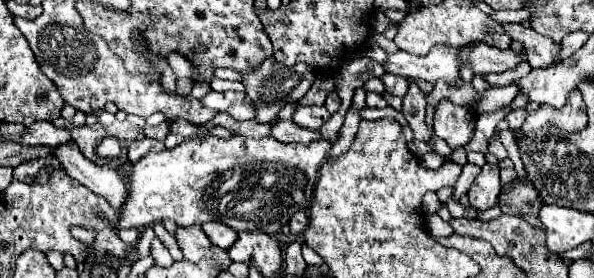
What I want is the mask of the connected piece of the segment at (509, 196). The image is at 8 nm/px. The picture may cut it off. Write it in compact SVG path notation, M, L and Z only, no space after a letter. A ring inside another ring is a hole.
M516 178L510 184L502 184L498 206L502 208L502 214L524 218L524 216L538 216L542 200L530 180L522 182L520 178Z

